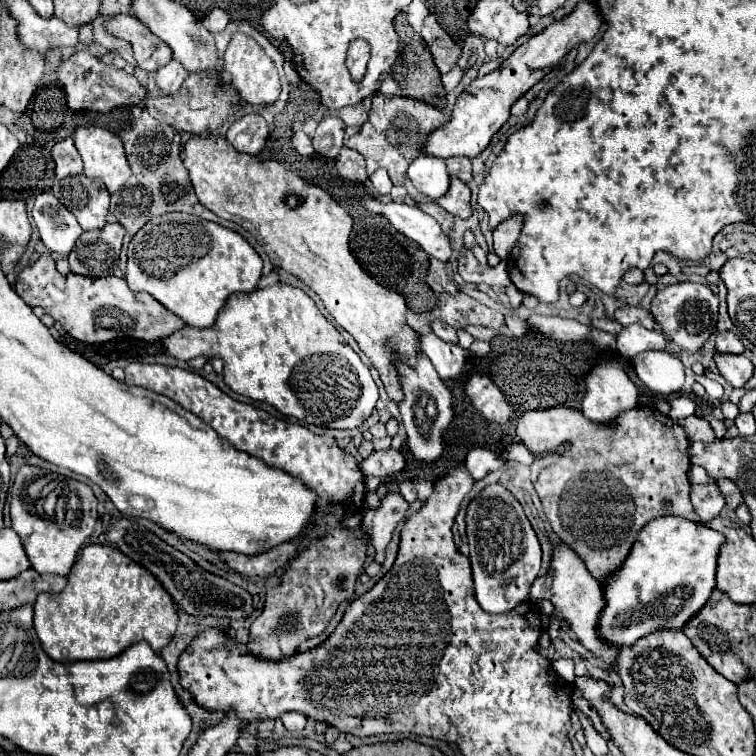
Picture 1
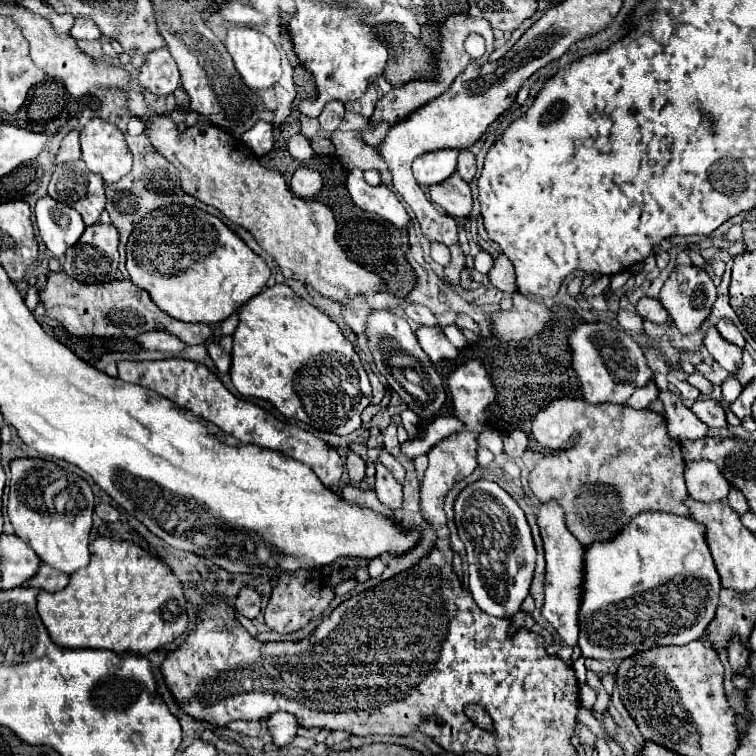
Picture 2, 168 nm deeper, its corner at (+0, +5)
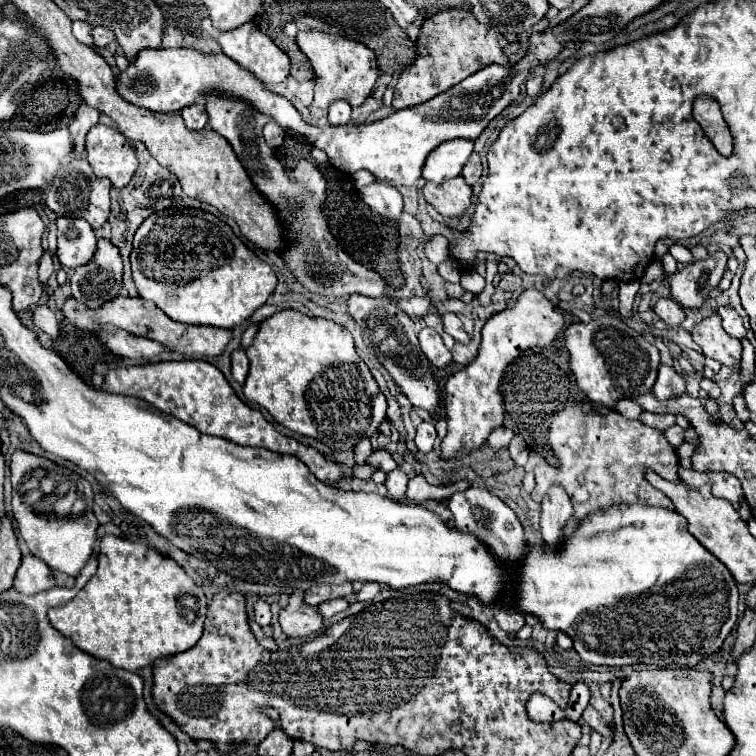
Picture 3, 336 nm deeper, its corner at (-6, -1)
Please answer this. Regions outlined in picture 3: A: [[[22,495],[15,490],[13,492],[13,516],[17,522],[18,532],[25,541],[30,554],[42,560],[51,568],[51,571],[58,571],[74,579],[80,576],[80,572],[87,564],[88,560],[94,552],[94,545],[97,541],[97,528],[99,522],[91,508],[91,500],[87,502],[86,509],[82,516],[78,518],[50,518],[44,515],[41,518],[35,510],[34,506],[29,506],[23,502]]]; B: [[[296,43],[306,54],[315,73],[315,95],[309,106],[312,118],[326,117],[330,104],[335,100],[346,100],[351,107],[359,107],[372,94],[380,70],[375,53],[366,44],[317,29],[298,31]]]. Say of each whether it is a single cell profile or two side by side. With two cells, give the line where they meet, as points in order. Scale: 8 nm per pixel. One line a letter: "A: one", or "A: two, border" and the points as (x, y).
A: one
B: one

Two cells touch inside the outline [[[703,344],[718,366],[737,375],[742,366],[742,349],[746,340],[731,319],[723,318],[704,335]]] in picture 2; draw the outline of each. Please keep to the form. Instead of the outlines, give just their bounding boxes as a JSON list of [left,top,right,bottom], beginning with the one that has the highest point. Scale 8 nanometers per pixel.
[[716,318,746,349],[703,327,742,375]]

